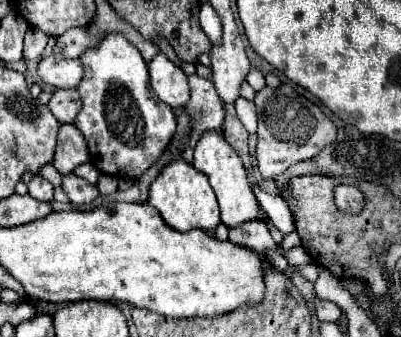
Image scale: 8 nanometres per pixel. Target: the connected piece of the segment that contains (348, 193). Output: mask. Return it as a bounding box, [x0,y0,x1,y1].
[336,186,362,214]

